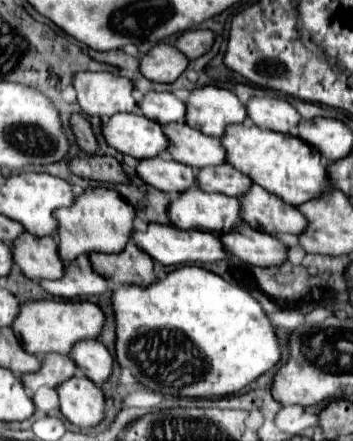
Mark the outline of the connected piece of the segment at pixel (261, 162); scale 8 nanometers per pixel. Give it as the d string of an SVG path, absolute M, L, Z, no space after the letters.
M228 125L220 143L226 151L226 163L248 175L256 185L268 193L288 201L290 205L302 205L310 199L324 195L332 185L324 169L320 153L298 137L290 137L276 131L266 131L256 125Z

